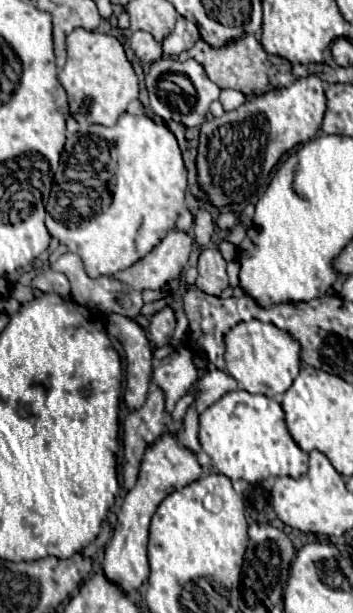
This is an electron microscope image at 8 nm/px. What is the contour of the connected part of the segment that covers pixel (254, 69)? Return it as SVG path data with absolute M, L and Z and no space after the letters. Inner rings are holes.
M245 35L243 39L235 41L235 43L229 43L227 47L211 47L209 43L205 43L203 39L197 41L193 47L191 47L191 55L189 51L183 51L181 55L181 61L185 61L187 57L191 59L197 59L201 61L201 65L205 67L207 75L221 87L221 89L227 89L227 87L233 87L233 89L241 89L241 93L245 93L247 97L255 97L255 95L263 95L265 91L269 91L269 71L267 71L267 61L269 61L269 55L267 51L263 49L263 45L259 43L259 39L255 39L253 35Z

